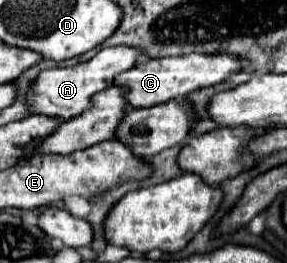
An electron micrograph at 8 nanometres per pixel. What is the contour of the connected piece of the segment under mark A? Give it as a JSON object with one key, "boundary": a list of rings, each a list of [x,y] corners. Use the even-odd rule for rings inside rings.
{"boundary":[[[114,46],[114,48],[102,48],[88,62],[44,70],[38,74],[32,90],[28,92],[28,110],[34,114],[46,114],[46,116],[58,116],[62,120],[70,120],[82,114],[84,110],[92,108],[92,96],[96,92],[110,88],[114,84],[116,74],[130,70],[138,60],[142,60],[142,54],[144,54],[142,48]]]}

